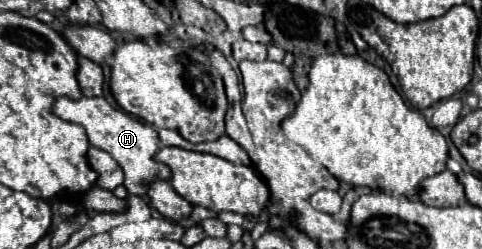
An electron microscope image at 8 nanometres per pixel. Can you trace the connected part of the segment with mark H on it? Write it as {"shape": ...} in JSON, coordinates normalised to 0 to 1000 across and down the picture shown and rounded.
{"shape":[[[180,382],[118,390],[110,406],[110,438],[106,446],[122,478],[135,478],[135,486],[168,502],[172,526],[176,526],[180,566],[234,639],[234,655],[255,687],[255,743],[251,751],[268,783],[297,791],[309,735],[317,735],[322,719],[338,719],[338,727],[346,719],[346,703],[351,703],[346,671],[313,639],[313,614],[330,582],[326,526],[313,502],[272,470],[268,454],[259,454],[251,438],[226,430],[226,414],[214,390],[180,390]]]}

